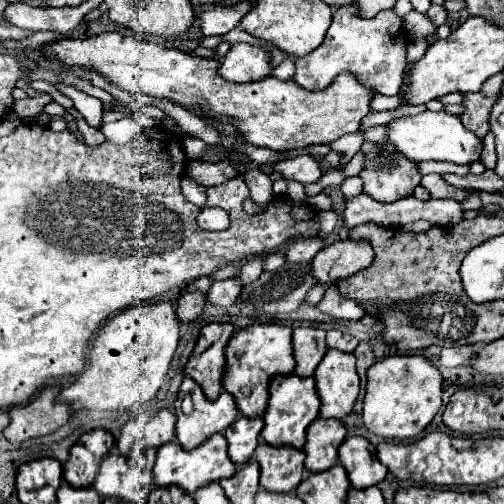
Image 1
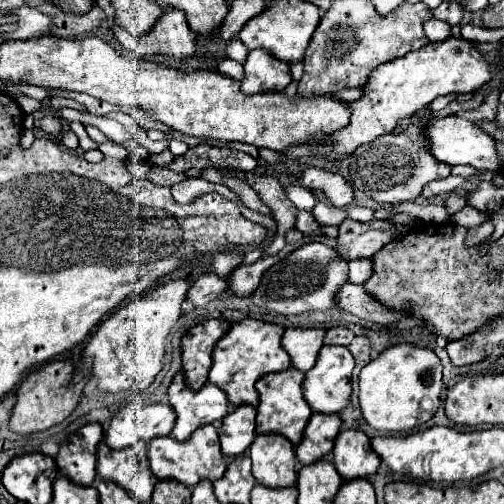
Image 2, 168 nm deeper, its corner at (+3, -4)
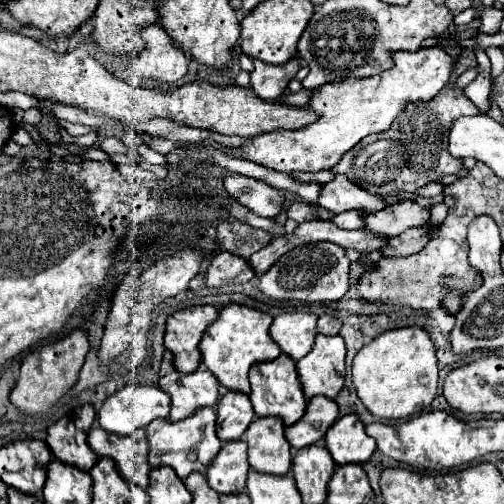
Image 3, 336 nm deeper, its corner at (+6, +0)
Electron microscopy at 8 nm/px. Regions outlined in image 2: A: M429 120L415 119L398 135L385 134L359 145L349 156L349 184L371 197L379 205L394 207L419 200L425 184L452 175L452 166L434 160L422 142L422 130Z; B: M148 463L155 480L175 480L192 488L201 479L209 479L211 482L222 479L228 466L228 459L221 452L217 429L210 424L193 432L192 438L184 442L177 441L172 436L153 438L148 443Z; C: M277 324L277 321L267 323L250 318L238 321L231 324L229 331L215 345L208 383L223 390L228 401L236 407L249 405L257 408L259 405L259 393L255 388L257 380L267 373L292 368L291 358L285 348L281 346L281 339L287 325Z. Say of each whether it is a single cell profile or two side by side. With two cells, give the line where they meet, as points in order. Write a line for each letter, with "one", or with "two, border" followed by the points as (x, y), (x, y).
A: one
B: one
C: one

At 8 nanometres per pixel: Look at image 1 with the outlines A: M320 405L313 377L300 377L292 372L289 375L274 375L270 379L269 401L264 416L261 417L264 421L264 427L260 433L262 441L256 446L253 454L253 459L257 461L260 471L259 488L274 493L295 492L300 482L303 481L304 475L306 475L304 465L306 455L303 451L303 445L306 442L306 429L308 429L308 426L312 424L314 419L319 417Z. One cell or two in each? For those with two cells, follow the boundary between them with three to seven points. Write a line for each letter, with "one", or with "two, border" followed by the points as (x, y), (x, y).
A: two, border (262, 441), (275, 445), (289, 444), (302, 450)

